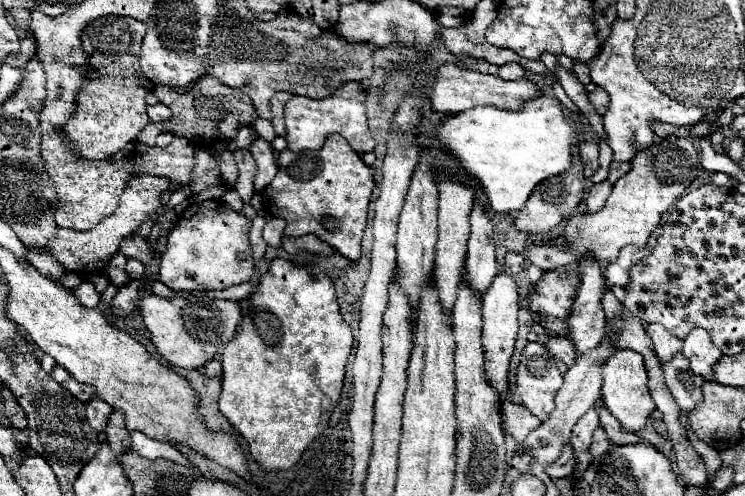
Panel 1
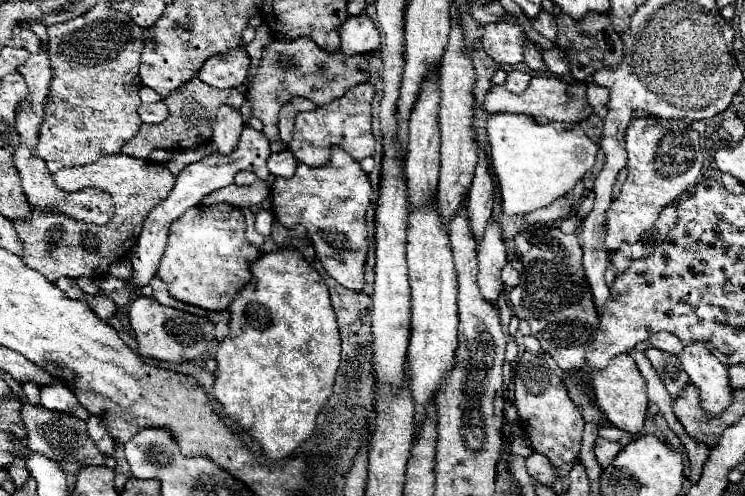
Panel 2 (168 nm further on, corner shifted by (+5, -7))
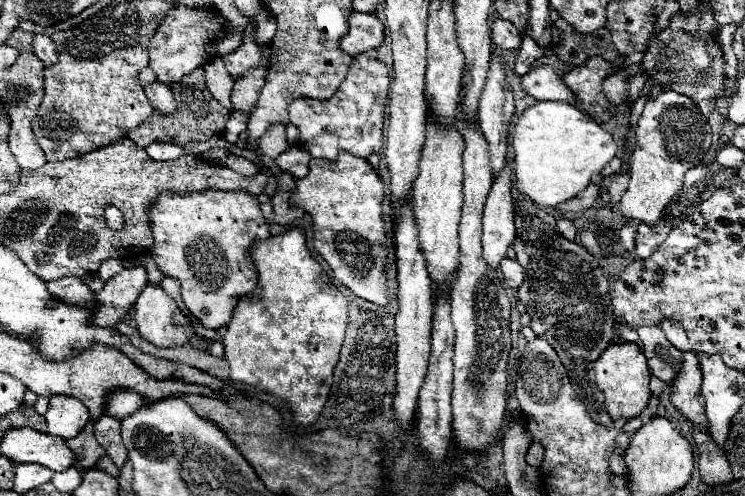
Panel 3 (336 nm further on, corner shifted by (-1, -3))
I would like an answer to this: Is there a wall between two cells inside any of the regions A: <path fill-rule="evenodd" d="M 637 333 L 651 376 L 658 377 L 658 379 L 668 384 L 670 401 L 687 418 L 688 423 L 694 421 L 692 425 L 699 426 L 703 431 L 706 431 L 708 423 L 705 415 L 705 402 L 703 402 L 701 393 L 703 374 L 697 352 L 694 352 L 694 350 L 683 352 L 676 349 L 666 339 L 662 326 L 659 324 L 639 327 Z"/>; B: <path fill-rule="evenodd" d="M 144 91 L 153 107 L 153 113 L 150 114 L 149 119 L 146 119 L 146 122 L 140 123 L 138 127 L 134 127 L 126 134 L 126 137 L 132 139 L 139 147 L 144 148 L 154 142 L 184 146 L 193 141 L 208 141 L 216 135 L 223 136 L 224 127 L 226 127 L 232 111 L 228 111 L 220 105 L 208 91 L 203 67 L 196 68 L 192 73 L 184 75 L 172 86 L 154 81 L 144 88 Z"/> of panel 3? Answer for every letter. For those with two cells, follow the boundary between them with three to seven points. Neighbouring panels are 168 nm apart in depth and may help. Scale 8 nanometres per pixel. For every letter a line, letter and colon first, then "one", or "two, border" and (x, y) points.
A: two, border (683, 352), (679, 369), (671, 380), (669, 388)
B: two, border (171, 86), (170, 89), (176, 104), (175, 109), (167, 114), (157, 109), (153, 110)

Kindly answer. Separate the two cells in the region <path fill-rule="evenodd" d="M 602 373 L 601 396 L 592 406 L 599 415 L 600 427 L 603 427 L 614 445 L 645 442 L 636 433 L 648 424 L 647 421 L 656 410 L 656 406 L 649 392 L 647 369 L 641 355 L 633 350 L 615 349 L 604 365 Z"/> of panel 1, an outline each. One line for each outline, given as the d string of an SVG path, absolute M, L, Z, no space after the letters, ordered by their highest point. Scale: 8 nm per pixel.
M615 349L613 355L607 360L603 373L603 384L601 387L601 398L605 407L613 414L614 419L621 423L627 432L640 432L648 424L656 406L651 398L647 369L638 352L628 349Z
M601 397L595 401L595 405L592 406L594 411L599 415L600 427L603 427L607 437L614 442L614 445L627 445L638 444L645 442L644 439L639 437L634 432L627 432L624 430L621 423L618 423L617 419L614 419L613 414L609 412L609 409L605 407L605 404Z

